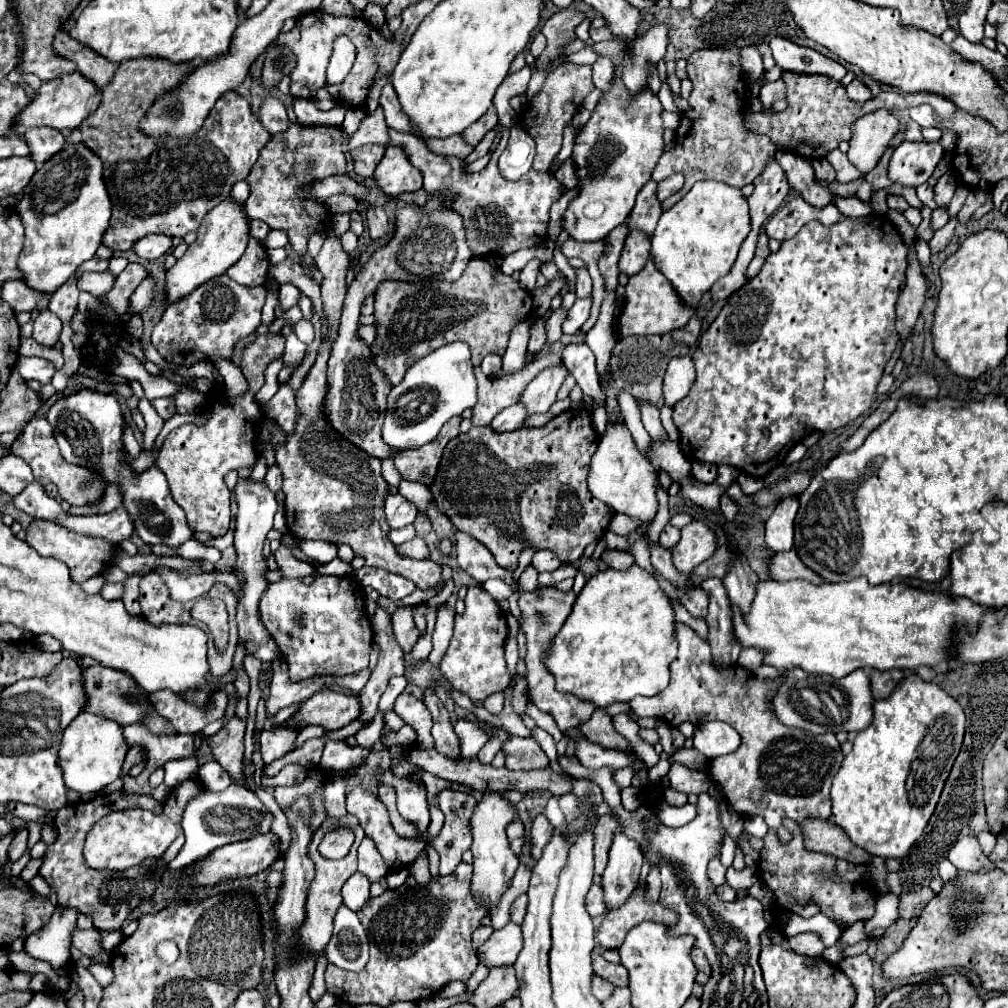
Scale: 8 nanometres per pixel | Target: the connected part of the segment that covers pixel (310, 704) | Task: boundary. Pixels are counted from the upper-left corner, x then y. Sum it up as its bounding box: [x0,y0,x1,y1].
[292,690,360,732]

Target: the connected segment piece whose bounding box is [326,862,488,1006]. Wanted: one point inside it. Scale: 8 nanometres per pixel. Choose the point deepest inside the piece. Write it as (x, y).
(413, 955)

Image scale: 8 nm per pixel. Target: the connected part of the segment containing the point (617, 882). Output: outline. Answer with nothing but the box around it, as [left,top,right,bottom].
[602,832,642,910]

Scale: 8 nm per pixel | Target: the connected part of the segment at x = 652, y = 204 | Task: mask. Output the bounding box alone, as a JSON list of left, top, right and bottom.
[626,180,662,238]

